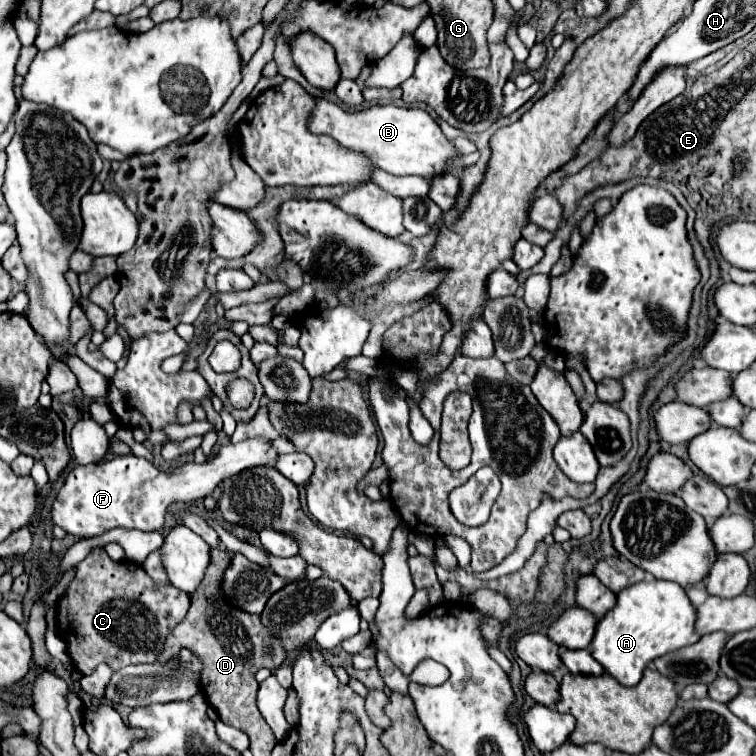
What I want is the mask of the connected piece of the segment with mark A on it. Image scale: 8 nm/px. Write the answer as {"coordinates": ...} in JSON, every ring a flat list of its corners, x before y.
{"coordinates":[[641,581,617,595,617,605,597,623,591,643,593,657,621,685,635,687,653,659,699,641,695,633,697,609,691,605,685,589,671,581]]}

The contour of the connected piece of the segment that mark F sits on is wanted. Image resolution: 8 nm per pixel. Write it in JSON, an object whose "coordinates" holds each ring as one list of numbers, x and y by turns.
{"coordinates":[[255,437,235,445,229,443,221,447,211,461,205,461,201,465,185,463,183,467,173,469,171,473,161,473,153,467,151,461,135,455,75,467,53,503,53,523,77,537,97,537,115,527,157,531,163,527,165,511,171,503,203,499,211,495,215,487,223,483,227,477,233,477,253,467,273,467,277,457,279,453,275,451,269,439]]}

